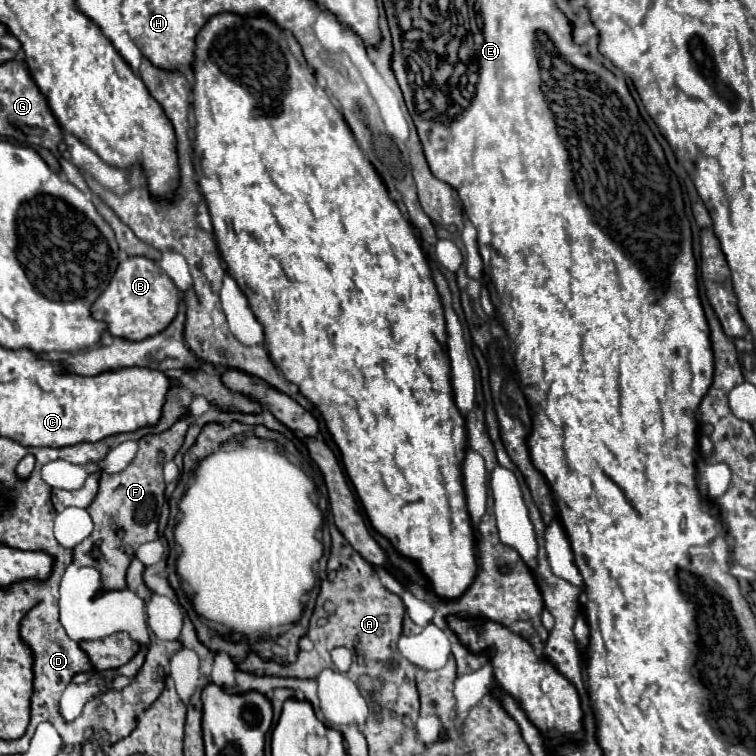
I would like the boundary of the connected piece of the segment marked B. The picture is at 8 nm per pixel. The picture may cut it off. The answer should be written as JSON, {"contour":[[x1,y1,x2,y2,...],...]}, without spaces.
{"contour":[[132,256,118,266,108,288,94,302,92,316,106,322,112,336,144,340,162,332,162,328,166,328,174,320,178,306,180,290,176,288,174,280,154,260,146,256]]}

